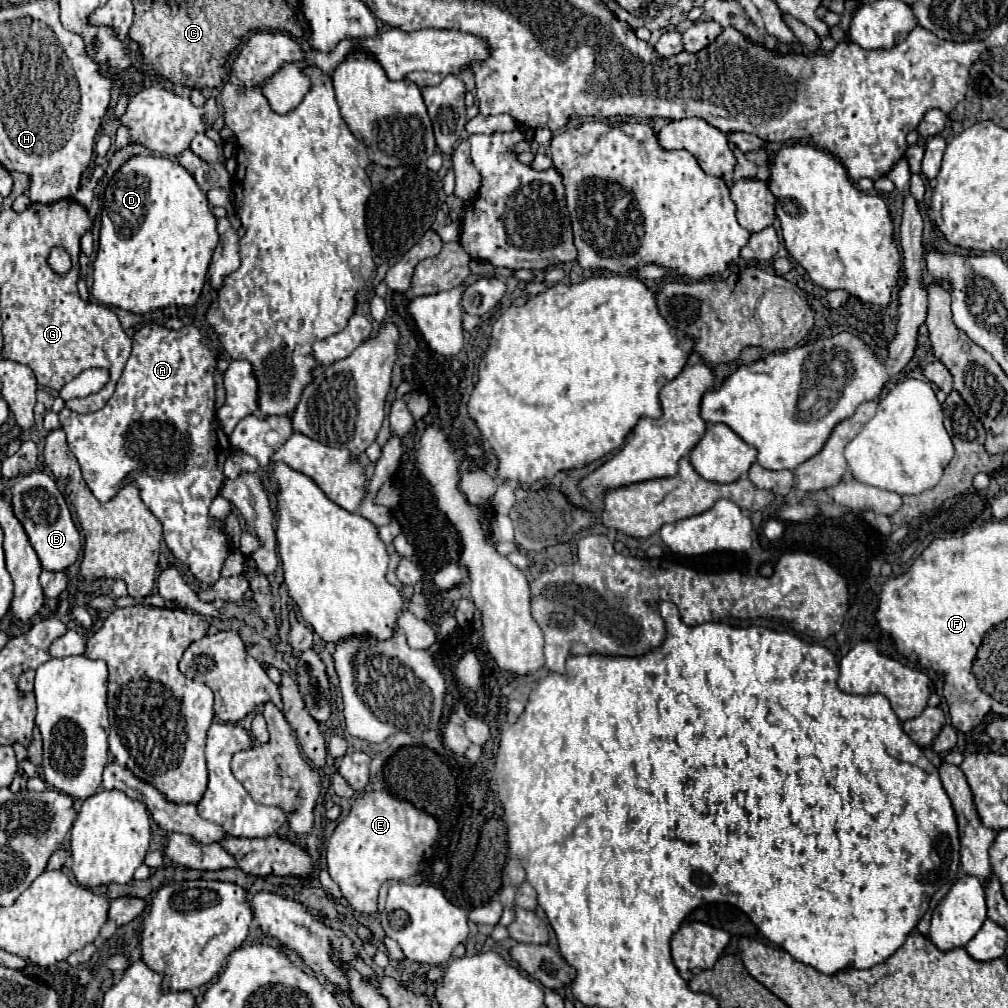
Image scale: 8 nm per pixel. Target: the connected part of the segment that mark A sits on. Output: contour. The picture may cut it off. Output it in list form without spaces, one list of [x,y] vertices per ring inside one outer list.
[[[149,325],[135,333],[133,351],[127,359],[117,389],[107,405],[95,413],[75,413],[67,407],[59,411],[61,429],[67,433],[67,443],[77,457],[87,489],[99,503],[113,499],[119,487],[135,483],[147,509],[163,525],[163,541],[173,557],[189,567],[203,585],[213,585],[221,577],[221,569],[231,555],[225,525],[209,515],[209,503],[219,495],[225,475],[223,465],[231,443],[215,417],[215,357],[203,341],[195,325],[185,325],[179,331],[169,331],[159,325]]]

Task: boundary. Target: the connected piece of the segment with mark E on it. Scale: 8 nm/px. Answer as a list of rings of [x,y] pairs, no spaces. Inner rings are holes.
[[[369,791],[353,803],[351,813],[345,817],[345,821],[341,821],[335,827],[335,831],[327,843],[329,875],[339,885],[343,897],[351,903],[351,907],[355,911],[373,913],[373,911],[377,911],[377,893],[379,893],[379,887],[383,885],[383,881],[387,881],[387,879],[403,881],[403,879],[409,879],[409,877],[431,868],[433,843],[435,843],[437,835],[439,835],[439,825],[425,811],[413,807],[407,801],[395,799],[387,791]]]

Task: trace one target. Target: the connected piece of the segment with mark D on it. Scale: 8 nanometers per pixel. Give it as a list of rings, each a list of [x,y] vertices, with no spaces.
[[[139,155],[129,159],[109,181],[107,189],[105,189],[105,207],[103,207],[103,215],[101,215],[101,235],[99,235],[99,251],[97,251],[97,259],[93,263],[93,289],[91,295],[101,301],[103,305],[111,305],[111,307],[119,307],[137,315],[145,315],[157,309],[165,309],[165,307],[193,307],[197,303],[197,299],[201,297],[203,285],[207,281],[207,269],[211,263],[211,255],[215,251],[219,243],[219,233],[217,233],[217,219],[209,209],[207,197],[205,193],[197,187],[195,179],[191,177],[191,173],[187,169],[183,169],[179,163],[167,159],[167,157],[155,157],[155,155]]]

